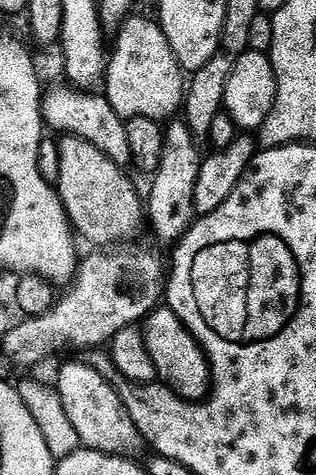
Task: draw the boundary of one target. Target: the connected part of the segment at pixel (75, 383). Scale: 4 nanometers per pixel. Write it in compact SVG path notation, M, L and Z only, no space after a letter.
M85 361L68 363L58 374L56 389L64 404L64 412L68 412L68 420L72 420L72 428L80 432L85 449L119 456L134 456L138 449L143 449L140 432L136 424L132 424L132 416L128 416L117 390Z

